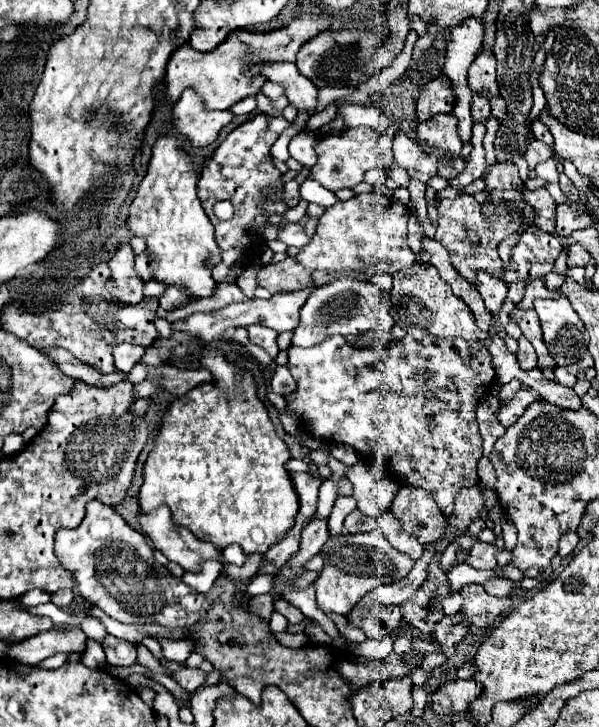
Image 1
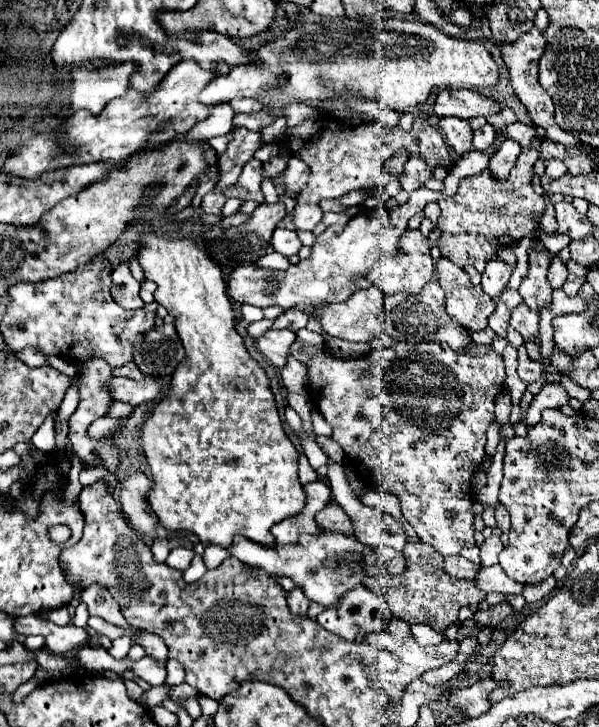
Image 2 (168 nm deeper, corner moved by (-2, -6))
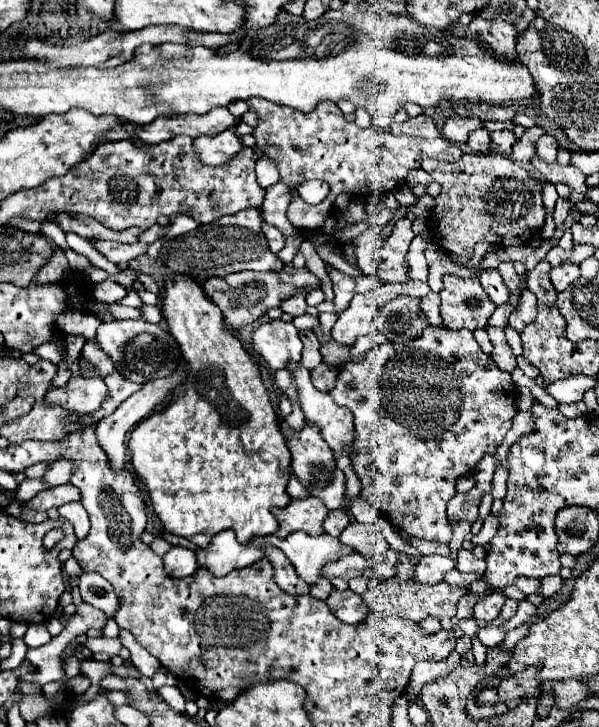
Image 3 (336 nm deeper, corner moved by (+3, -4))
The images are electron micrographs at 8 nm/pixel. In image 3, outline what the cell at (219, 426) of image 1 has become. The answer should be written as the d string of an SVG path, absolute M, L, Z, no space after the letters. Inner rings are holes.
M185 274L167 276L161 292L161 312L169 332L181 346L187 374L185 380L175 386L175 394L171 394L163 410L153 412L135 426L127 444L133 470L147 488L155 514L167 532L187 538L197 548L209 546L213 536L221 530L233 530L243 544L255 536L275 534L279 524L273 516L273 508L291 502L285 488L291 454L257 366L241 342L227 330L221 308L203 292L199 280Z

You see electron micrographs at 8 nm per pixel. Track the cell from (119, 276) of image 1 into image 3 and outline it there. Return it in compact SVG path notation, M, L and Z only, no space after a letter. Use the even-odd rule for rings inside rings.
M107 278L107 280L103 280L103 282L99 282L99 284L93 286L93 298L101 300L101 302L115 304L123 296L127 296L127 288L121 286L119 282L115 282L113 278Z

